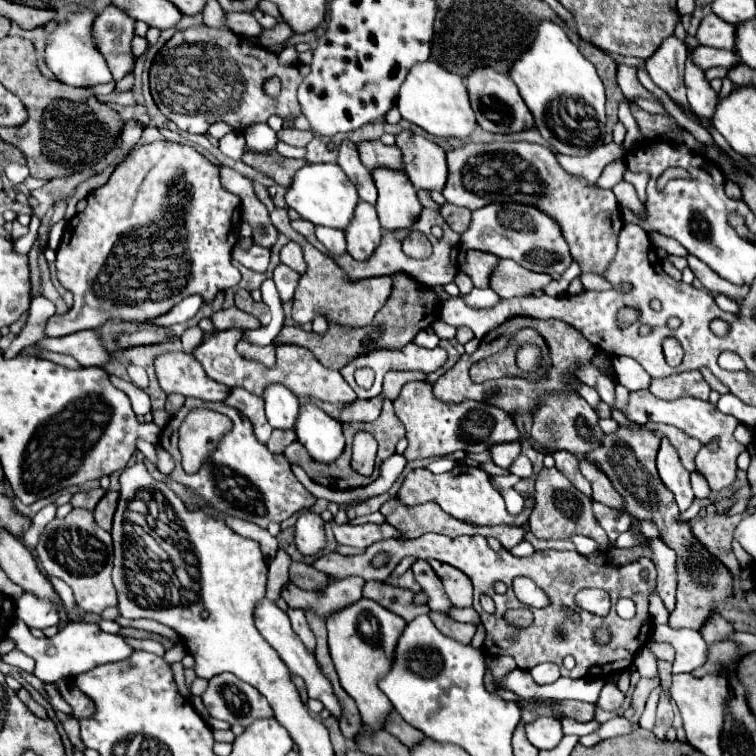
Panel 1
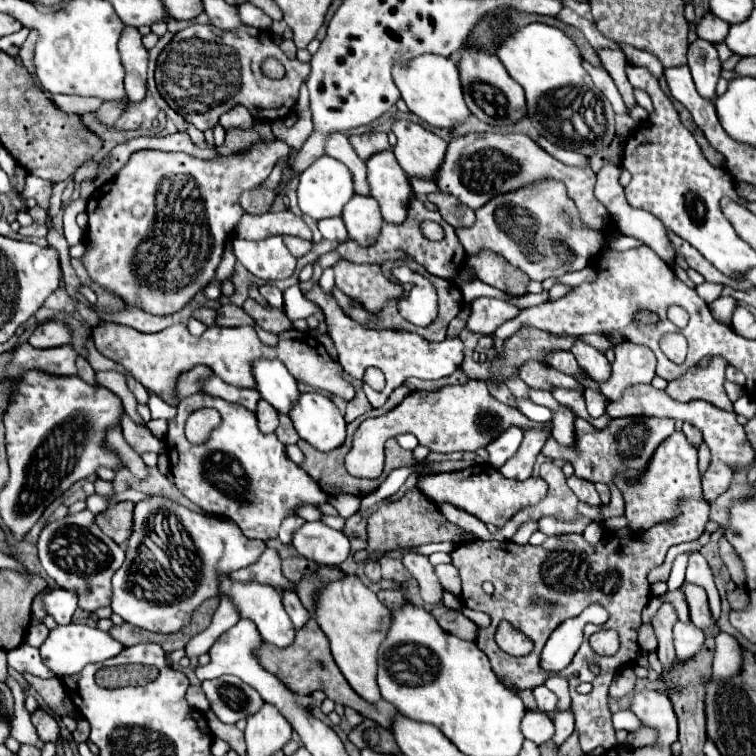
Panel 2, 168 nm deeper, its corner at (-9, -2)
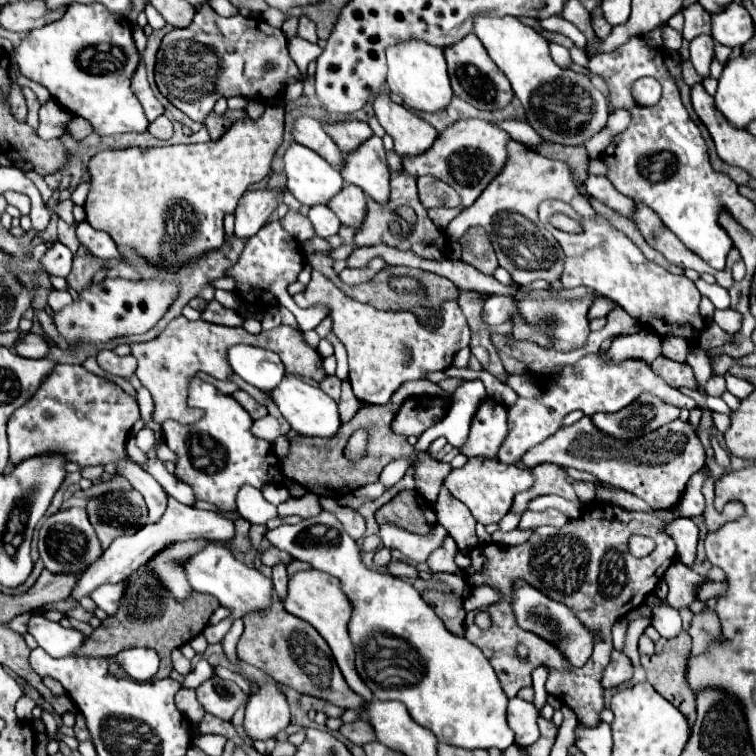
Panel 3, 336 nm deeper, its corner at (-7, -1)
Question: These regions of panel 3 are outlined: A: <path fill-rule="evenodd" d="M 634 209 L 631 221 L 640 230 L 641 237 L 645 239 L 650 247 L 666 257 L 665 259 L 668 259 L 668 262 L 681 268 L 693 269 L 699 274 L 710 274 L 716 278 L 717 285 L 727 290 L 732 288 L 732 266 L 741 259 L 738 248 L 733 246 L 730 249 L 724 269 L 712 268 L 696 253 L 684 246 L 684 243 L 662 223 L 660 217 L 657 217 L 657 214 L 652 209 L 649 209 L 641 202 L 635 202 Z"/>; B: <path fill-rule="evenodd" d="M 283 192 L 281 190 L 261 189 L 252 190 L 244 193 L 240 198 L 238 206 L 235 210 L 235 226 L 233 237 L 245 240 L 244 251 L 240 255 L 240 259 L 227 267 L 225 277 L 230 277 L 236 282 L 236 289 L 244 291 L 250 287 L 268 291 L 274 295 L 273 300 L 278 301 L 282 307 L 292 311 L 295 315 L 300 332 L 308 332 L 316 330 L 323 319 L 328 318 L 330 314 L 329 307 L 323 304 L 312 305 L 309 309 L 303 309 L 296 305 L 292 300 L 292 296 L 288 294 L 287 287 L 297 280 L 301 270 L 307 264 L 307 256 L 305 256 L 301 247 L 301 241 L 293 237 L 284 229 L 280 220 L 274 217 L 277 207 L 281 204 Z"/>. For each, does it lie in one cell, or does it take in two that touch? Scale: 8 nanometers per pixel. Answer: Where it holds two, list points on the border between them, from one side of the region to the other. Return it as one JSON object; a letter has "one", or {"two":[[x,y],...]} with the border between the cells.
{"A":"one","B":{"two":[[272,218],[258,230],[245,240]]}}

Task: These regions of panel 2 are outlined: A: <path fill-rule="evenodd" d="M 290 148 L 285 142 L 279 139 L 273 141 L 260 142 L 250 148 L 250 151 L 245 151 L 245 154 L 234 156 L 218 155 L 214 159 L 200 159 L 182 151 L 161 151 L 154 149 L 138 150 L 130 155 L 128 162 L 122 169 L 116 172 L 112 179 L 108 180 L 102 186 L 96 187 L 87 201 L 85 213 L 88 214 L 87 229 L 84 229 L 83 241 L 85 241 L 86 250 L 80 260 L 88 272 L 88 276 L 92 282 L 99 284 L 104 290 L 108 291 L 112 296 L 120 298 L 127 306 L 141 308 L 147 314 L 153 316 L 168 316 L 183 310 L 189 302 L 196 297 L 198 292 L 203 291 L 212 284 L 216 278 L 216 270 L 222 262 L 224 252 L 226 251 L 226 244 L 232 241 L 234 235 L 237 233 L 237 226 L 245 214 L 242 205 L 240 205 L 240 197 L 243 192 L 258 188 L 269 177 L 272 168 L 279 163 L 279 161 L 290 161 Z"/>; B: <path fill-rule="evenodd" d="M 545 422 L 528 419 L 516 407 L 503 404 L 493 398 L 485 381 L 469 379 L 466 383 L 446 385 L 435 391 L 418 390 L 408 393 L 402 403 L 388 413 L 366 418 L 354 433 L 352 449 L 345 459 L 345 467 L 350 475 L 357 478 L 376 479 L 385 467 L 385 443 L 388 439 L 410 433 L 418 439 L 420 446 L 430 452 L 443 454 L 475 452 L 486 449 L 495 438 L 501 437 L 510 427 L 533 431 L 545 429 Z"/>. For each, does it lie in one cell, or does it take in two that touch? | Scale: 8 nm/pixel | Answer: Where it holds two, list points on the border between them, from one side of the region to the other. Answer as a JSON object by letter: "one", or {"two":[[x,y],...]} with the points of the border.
{"A":"one","B":"one"}

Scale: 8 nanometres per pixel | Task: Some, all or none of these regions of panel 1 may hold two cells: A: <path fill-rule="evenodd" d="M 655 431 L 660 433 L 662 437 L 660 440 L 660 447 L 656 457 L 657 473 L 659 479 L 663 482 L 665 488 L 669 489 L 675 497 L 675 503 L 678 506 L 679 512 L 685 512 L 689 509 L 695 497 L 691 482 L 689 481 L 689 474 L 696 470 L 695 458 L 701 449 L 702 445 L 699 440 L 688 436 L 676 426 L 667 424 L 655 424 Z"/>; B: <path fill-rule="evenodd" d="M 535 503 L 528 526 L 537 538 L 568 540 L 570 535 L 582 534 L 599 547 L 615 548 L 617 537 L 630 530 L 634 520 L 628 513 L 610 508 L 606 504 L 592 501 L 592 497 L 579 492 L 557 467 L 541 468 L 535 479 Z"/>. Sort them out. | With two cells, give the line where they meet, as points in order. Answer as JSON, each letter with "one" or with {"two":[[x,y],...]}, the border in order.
{"A":{"two":[[662,437],[665,436],[670,441],[677,450],[682,465],[690,472]]},"B":{"two":[[592,501],[591,509],[594,518],[606,533],[608,546]]}}

